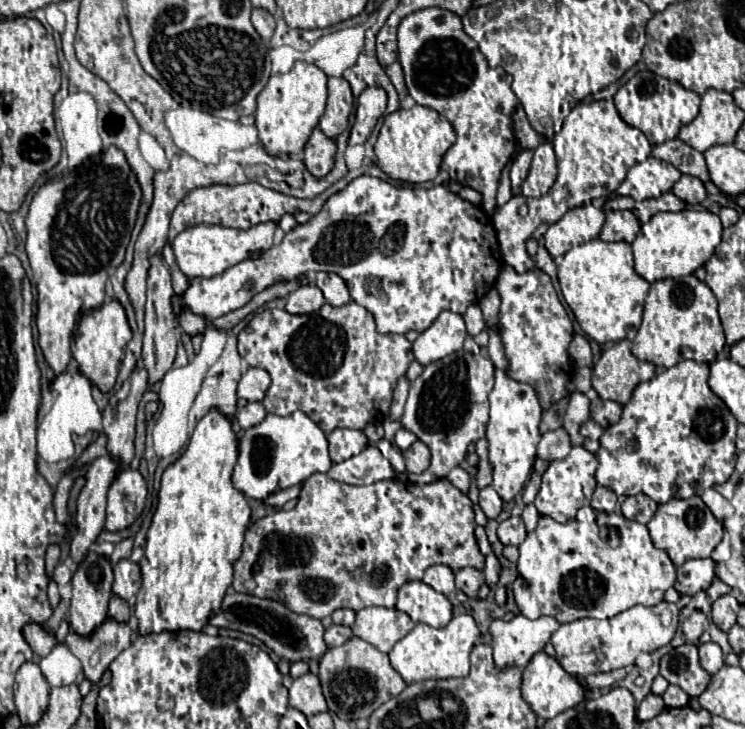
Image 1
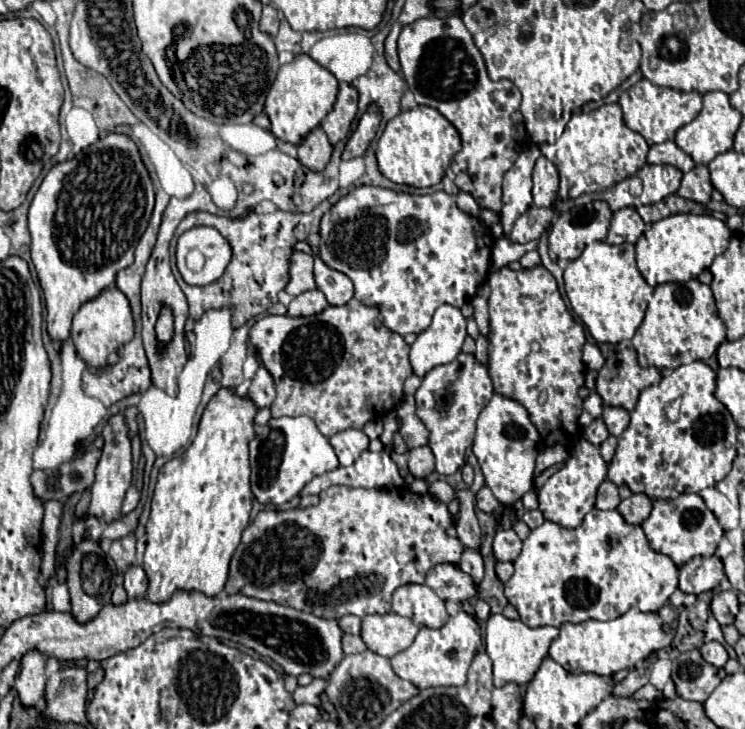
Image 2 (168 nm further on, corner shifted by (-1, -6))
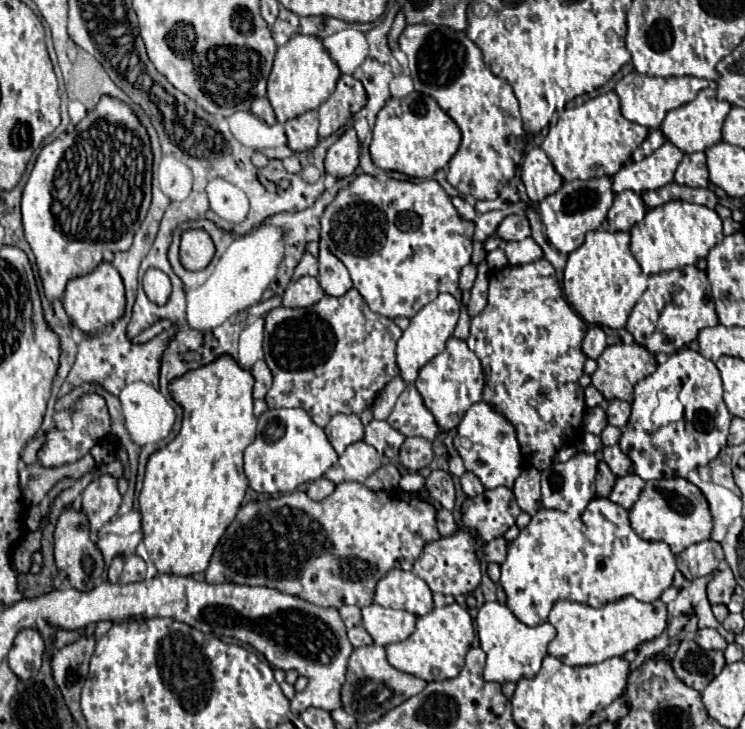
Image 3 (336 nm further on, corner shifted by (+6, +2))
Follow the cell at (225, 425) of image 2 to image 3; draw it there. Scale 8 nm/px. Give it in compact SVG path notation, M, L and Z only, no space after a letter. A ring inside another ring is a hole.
M222 354L210 364L196 370L188 370L184 376L170 380L168 392L176 404L182 406L182 428L178 436L156 450L146 464L146 476L140 490L140 514L144 544L150 560L158 568L158 574L188 576L192 572L204 572L210 564L210 556L234 520L242 498L248 488L248 480L242 470L244 448L256 436L256 416L252 414L252 386L254 376L244 370L230 354Z

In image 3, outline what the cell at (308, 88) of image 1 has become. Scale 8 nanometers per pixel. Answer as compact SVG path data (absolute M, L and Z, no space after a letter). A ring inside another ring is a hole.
M294 34L284 46L278 48L268 78L268 100L274 108L278 122L284 124L286 120L300 116L302 112L316 110L334 92L340 76L342 76L340 68L330 58L318 36Z

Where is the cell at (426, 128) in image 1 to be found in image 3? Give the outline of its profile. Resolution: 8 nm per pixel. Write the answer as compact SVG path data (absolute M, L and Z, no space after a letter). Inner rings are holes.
M412 92L406 98L390 98L376 116L376 126L372 132L370 154L372 162L382 170L402 172L410 178L432 178L438 170L446 168L450 158L460 146L460 128L456 122L438 106L438 102L420 92Z

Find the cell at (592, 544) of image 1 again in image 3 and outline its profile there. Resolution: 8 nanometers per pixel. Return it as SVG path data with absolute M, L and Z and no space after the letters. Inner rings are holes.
M596 498L588 504L586 512L578 520L570 520L564 512L558 510L540 508L530 524L520 530L520 536L508 546L508 558L500 568L500 584L508 598L506 606L522 624L538 626L546 622L550 608L558 600L582 602L598 608L606 602L614 602L632 594L640 602L654 602L666 588L670 588L676 572L676 558L668 544L642 540L630 528L628 512L622 506L610 502L608 498Z

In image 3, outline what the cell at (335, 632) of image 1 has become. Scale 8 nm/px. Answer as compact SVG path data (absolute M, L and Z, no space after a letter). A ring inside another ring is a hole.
M354 626L348 630L348 636L350 636L350 642L354 644L354 648L358 646L364 646L364 644L372 644L372 636L364 630L364 626Z

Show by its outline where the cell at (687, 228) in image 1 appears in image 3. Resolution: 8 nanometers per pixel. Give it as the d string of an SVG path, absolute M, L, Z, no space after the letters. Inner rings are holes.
M672 200L658 208L650 208L644 220L630 230L630 236L632 254L638 260L644 274L658 274L688 264L696 264L696 260L706 258L708 250L724 238L722 220L716 214L716 210L682 200Z

